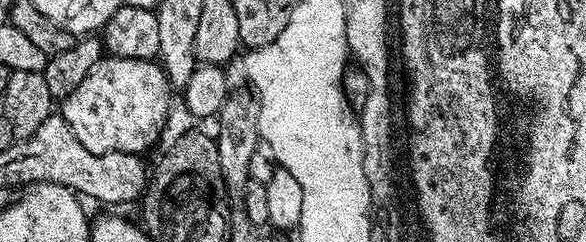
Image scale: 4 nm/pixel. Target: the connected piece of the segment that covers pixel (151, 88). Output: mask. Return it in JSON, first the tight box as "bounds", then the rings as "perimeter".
{"bounds":[59,55,172,155],"perimeter":[[[108,55],[102,57],[90,69],[90,73],[86,73],[82,85],[78,85],[78,89],[74,89],[74,93],[70,93],[70,97],[66,97],[59,104],[59,114],[63,115],[66,125],[73,131],[74,137],[82,143],[92,154],[106,154],[107,151],[121,151],[126,154],[140,155],[144,150],[155,141],[160,135],[160,130],[164,127],[164,122],[168,119],[168,102],[171,101],[172,95],[168,92],[170,88],[170,80],[161,64],[151,59],[123,59],[117,55]]]}

